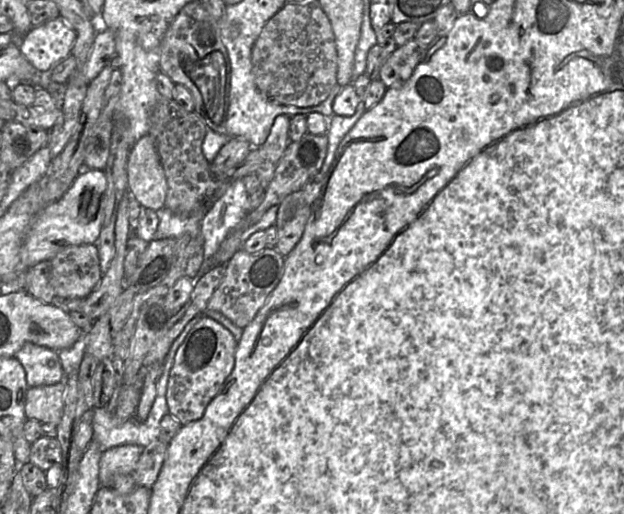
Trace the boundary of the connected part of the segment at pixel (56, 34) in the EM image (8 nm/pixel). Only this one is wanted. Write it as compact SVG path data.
M60 16L32 26L19 48L30 64L47 72L71 54L75 39L74 29Z

